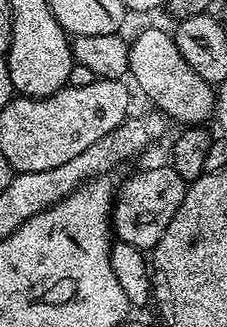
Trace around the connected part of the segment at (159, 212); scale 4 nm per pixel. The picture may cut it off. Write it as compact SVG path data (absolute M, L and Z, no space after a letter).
M169 164L149 166L138 174L133 174L125 182L125 187L118 189L113 203L111 230L116 241L135 244L135 248L146 252L152 251L159 244L163 232L167 232L167 224L171 224L171 216L179 212L179 204L183 204L183 196L187 182Z

